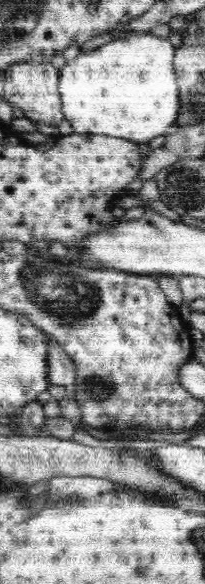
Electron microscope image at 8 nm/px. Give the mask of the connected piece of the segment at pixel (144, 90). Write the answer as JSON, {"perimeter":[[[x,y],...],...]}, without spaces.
{"perimeter":[[[133,31],[130,34],[127,34],[126,37],[121,37],[119,39],[109,41],[108,43],[105,43],[91,51],[80,52],[73,59],[65,62],[65,66],[61,69],[59,74],[58,94],[60,95],[64,118],[67,119],[69,123],[71,123],[75,133],[105,134],[108,136],[128,139],[129,141],[137,142],[138,144],[148,142],[154,137],[167,134],[169,127],[171,127],[173,123],[176,122],[180,106],[179,86],[177,85],[177,74],[175,74],[174,67],[175,52],[176,48],[167,38],[155,36],[150,32],[139,33]]]}

